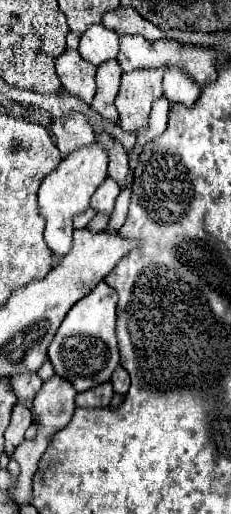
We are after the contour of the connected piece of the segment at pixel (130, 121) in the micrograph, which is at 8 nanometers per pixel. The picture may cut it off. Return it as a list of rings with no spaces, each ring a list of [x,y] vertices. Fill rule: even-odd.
[[[165,66],[151,70],[135,70],[133,74],[123,74],[121,88],[115,100],[119,110],[119,126],[127,132],[139,132],[147,126],[149,110],[153,100],[163,96],[161,80]]]

